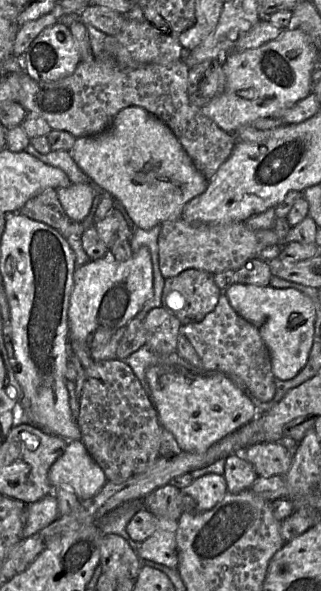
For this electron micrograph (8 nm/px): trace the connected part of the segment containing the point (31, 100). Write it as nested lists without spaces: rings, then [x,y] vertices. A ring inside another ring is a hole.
[[[114,58],[82,60],[69,76],[52,82],[38,82],[24,70],[19,72],[20,85],[18,102],[28,111],[44,118],[52,129],[71,133],[76,138],[94,136],[108,129],[115,116],[124,108],[138,106],[162,120],[175,134],[195,167],[208,179],[217,172],[229,158],[237,138],[234,133],[221,129],[212,119],[203,114],[201,107],[193,105],[188,96],[188,75],[190,67],[183,59],[168,64],[150,63],[137,67],[122,67]]]

